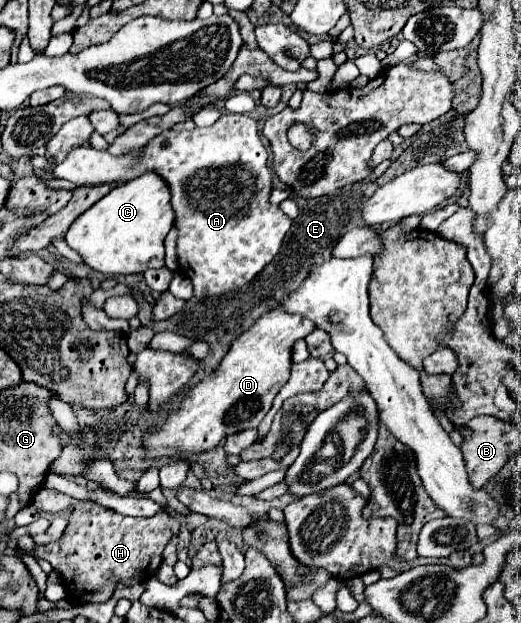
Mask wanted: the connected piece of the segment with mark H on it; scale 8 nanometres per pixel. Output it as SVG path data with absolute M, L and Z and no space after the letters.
M77 501L63 537L45 547L37 545L35 555L47 559L63 575L69 591L67 599L73 605L103 603L113 595L117 585L141 583L155 577L163 561L163 549L175 533L179 533L179 521L165 509L151 519L137 519L97 503L87 505Z

